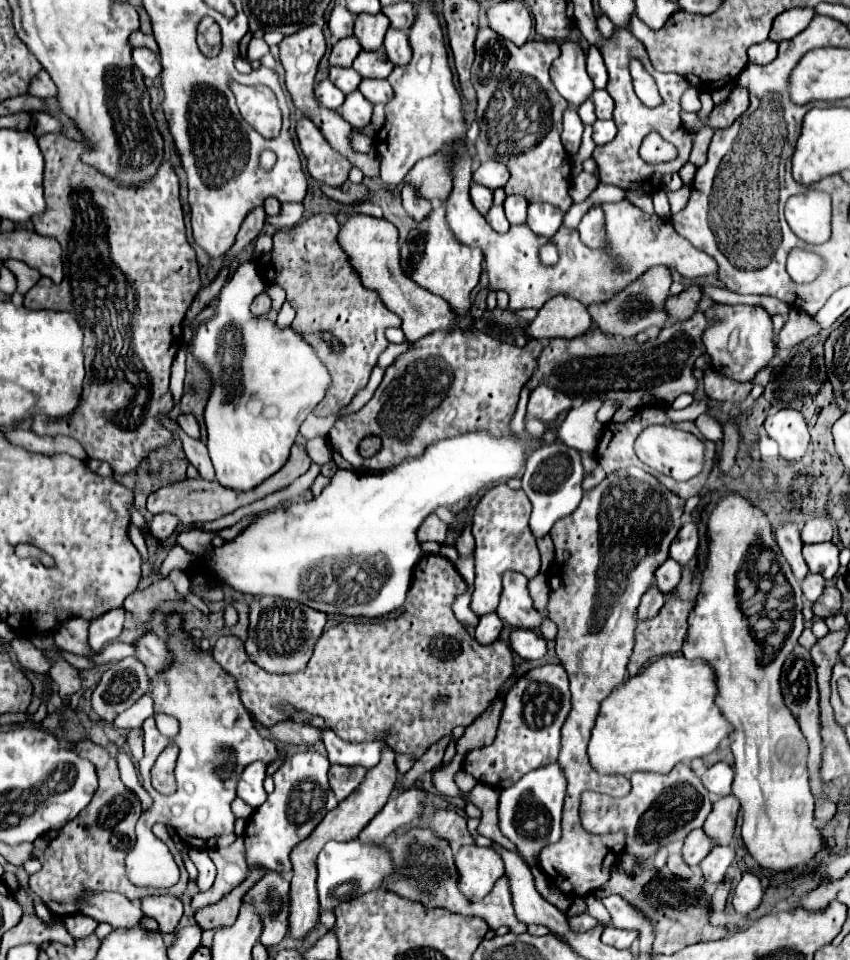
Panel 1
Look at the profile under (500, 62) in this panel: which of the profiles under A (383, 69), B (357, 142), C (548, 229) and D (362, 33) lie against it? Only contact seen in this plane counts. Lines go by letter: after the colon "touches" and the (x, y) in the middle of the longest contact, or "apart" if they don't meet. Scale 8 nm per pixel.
A: apart
B: apart
C: touches (550, 203)
D: apart

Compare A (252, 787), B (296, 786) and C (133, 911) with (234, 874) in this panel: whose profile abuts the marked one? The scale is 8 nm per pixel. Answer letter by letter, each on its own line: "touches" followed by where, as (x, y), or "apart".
A: apart
B: touches (244, 854)
C: apart

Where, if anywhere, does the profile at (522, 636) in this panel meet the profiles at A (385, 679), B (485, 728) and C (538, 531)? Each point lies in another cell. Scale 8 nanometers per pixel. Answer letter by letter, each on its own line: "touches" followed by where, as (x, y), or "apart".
A: touches (510, 647)
B: apart
C: apart

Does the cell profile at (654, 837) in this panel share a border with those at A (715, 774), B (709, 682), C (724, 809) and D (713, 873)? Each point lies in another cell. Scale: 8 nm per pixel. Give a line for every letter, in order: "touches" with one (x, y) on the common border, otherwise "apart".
A: touches (705, 786)
B: touches (660, 772)
C: touches (709, 812)
D: apart

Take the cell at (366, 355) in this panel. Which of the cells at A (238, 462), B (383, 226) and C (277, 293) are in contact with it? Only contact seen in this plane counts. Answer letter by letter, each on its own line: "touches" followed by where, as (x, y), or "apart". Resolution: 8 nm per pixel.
A: touches (320, 361)
B: touches (362, 282)
C: touches (281, 287)

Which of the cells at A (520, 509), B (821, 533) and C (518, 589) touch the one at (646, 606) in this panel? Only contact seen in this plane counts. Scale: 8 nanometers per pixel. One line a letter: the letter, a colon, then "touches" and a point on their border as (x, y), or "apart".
A: apart
B: apart
C: apart

